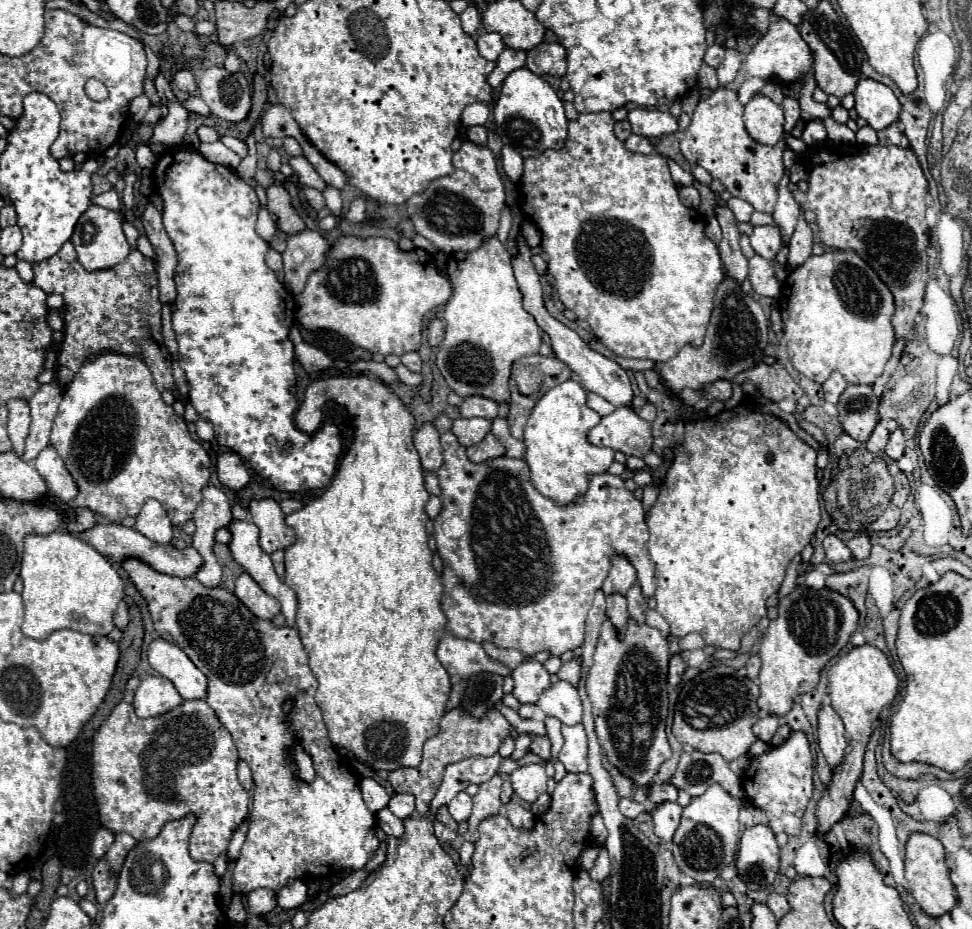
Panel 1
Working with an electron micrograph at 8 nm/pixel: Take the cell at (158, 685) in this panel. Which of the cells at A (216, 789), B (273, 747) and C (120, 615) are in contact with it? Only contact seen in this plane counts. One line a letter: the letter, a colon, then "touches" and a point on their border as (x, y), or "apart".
A: touches (151, 716)
B: apart
C: apart

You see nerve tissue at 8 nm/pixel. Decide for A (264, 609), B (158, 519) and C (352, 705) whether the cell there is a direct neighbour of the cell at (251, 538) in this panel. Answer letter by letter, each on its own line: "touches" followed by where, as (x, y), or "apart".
A: touches (263, 590)
B: apart
C: touches (296, 599)

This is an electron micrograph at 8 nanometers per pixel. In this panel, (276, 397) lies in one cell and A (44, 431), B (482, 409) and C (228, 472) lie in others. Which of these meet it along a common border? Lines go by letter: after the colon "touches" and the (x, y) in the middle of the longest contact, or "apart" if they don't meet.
A: apart
B: apart
C: touches (241, 456)

